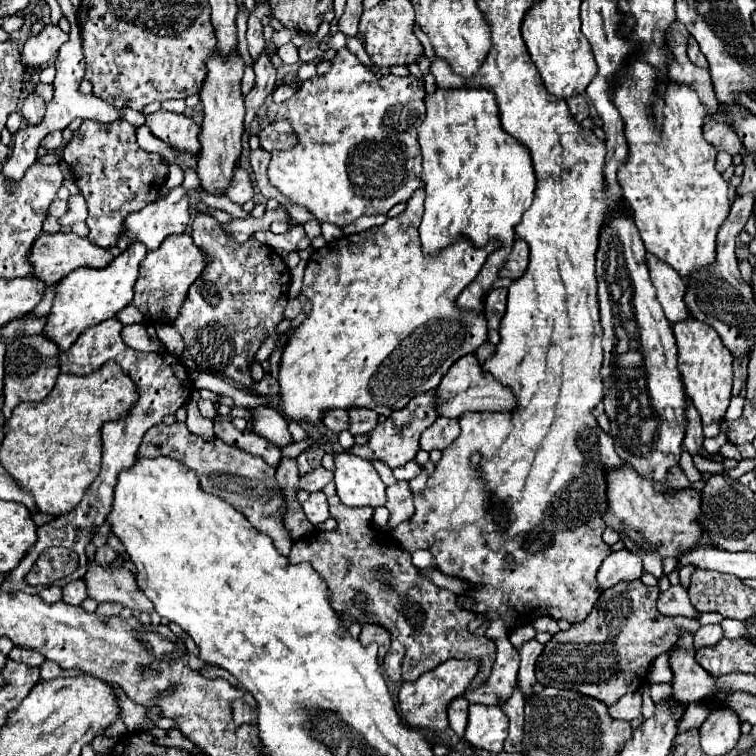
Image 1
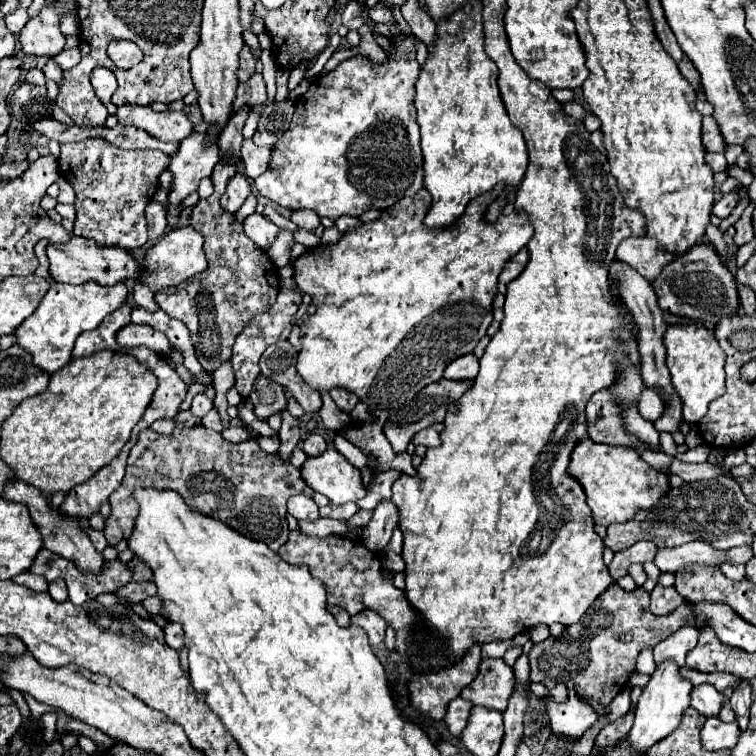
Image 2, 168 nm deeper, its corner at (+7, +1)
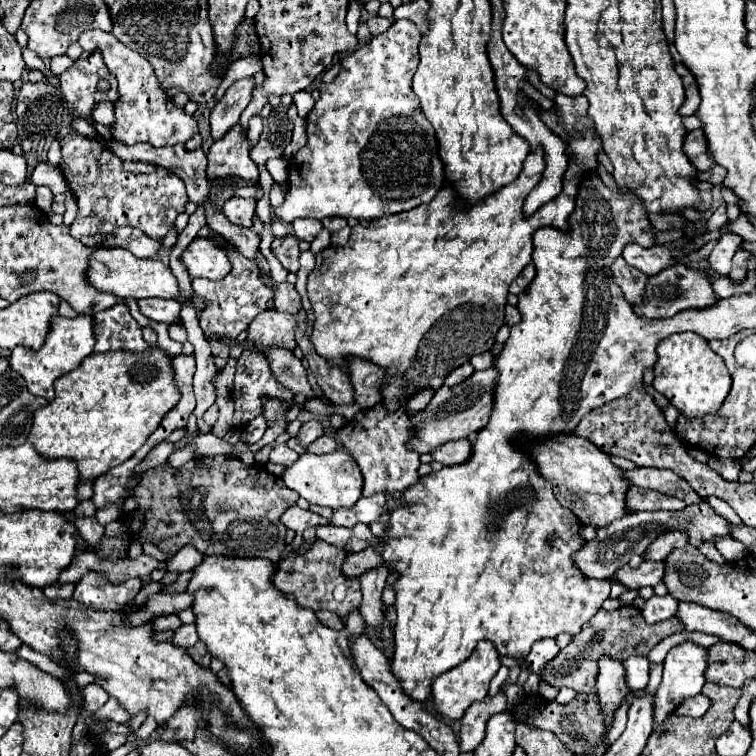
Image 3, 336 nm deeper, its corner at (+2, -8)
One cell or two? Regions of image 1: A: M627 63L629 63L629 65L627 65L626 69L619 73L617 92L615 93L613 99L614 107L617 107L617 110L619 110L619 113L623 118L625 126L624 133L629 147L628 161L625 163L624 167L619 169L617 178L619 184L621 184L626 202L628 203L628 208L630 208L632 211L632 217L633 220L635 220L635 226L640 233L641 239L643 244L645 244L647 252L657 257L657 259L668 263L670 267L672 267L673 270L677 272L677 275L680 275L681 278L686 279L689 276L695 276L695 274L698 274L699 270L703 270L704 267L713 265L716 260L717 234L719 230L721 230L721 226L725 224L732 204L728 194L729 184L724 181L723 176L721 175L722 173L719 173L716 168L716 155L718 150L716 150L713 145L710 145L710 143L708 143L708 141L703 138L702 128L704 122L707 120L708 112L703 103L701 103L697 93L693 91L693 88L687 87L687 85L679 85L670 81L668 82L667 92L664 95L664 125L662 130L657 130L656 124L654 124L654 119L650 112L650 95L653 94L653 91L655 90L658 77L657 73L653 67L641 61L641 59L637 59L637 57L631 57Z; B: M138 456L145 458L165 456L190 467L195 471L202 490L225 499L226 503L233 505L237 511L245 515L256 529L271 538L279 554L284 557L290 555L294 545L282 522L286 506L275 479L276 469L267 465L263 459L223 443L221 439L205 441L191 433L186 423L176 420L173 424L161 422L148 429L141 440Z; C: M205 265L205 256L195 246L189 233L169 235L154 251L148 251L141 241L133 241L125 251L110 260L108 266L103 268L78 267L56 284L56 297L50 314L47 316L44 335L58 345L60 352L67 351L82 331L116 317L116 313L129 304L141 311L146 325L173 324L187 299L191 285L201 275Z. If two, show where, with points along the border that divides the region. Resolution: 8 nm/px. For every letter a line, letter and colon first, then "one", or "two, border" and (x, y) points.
A: one
B: one
C: two, border (148, 251), (139, 263), (130, 303)

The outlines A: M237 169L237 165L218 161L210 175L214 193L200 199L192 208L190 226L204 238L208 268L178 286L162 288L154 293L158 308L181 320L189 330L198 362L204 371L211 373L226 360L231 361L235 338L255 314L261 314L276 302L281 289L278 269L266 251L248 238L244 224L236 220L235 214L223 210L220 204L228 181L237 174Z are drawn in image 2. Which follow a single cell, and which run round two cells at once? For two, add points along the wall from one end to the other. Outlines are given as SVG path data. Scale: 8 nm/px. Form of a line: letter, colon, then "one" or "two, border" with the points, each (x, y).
A: one

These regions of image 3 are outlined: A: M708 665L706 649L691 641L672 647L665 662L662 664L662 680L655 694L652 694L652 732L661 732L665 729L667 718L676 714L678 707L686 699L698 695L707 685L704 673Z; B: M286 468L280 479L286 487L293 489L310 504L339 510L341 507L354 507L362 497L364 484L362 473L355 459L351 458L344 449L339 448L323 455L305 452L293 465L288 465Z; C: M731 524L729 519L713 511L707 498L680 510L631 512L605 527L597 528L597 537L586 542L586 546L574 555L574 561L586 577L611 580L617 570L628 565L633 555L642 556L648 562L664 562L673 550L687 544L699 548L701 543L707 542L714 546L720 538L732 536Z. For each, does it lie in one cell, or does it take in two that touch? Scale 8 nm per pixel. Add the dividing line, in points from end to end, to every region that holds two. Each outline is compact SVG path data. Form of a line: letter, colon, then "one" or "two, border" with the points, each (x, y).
A: one
B: one
C: two, border (688, 543), (687, 537), (680, 530), (670, 530), (655, 538), (642, 555)

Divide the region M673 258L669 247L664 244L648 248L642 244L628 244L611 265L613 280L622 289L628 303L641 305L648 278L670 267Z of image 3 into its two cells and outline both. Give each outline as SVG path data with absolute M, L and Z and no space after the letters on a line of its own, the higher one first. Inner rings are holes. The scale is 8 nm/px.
M636 243L625 246L621 257L625 258L628 265L639 269L648 278L654 277L666 267L670 267L674 258L669 247L664 244L655 244L646 248L645 245Z
M621 256L612 263L611 272L615 284L622 289L625 300L633 306L641 305L648 281L647 275L628 265Z

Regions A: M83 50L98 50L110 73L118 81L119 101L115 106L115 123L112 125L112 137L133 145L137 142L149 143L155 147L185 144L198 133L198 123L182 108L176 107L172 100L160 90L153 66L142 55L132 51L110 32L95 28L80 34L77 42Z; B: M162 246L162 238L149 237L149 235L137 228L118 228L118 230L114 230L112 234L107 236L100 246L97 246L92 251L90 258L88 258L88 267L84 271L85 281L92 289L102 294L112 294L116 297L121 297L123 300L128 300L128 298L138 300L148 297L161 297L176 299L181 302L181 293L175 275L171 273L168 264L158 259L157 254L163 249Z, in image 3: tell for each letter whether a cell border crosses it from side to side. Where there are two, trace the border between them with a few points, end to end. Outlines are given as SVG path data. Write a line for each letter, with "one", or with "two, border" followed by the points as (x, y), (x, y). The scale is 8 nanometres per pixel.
A: one
B: two, border (101, 245), (121, 246), (137, 256), (157, 258)

